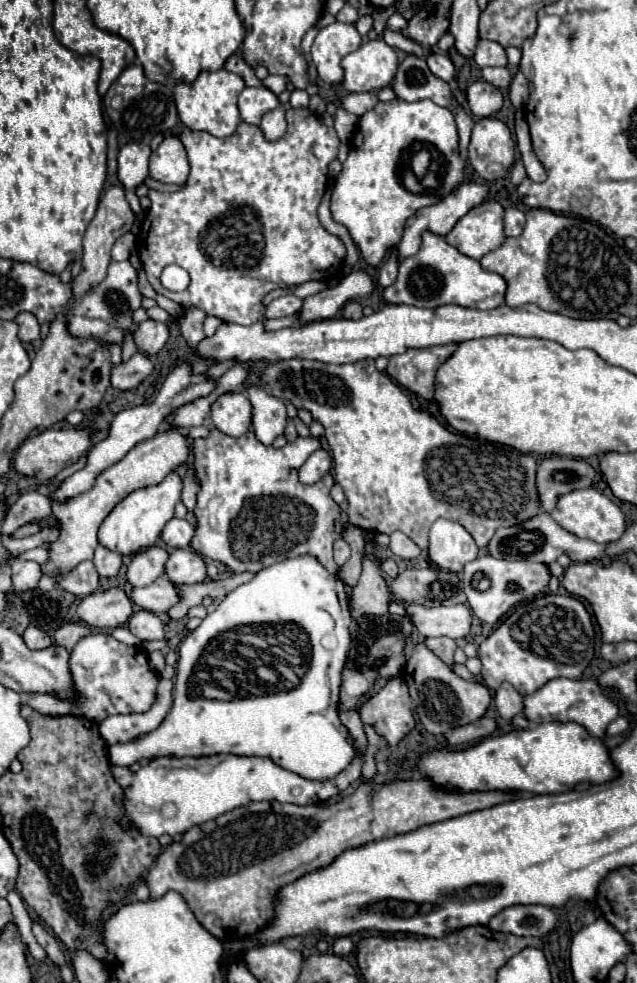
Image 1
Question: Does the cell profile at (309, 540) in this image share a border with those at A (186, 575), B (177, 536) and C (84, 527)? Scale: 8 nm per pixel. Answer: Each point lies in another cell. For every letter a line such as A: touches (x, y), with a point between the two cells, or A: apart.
A: touches (197, 552)
B: touches (192, 537)
C: touches (191, 450)

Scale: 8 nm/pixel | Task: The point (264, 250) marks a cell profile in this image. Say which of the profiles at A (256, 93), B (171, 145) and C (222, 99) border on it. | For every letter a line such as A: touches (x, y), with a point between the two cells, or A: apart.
A: touches (250, 123)
B: touches (187, 158)
C: touches (213, 134)

